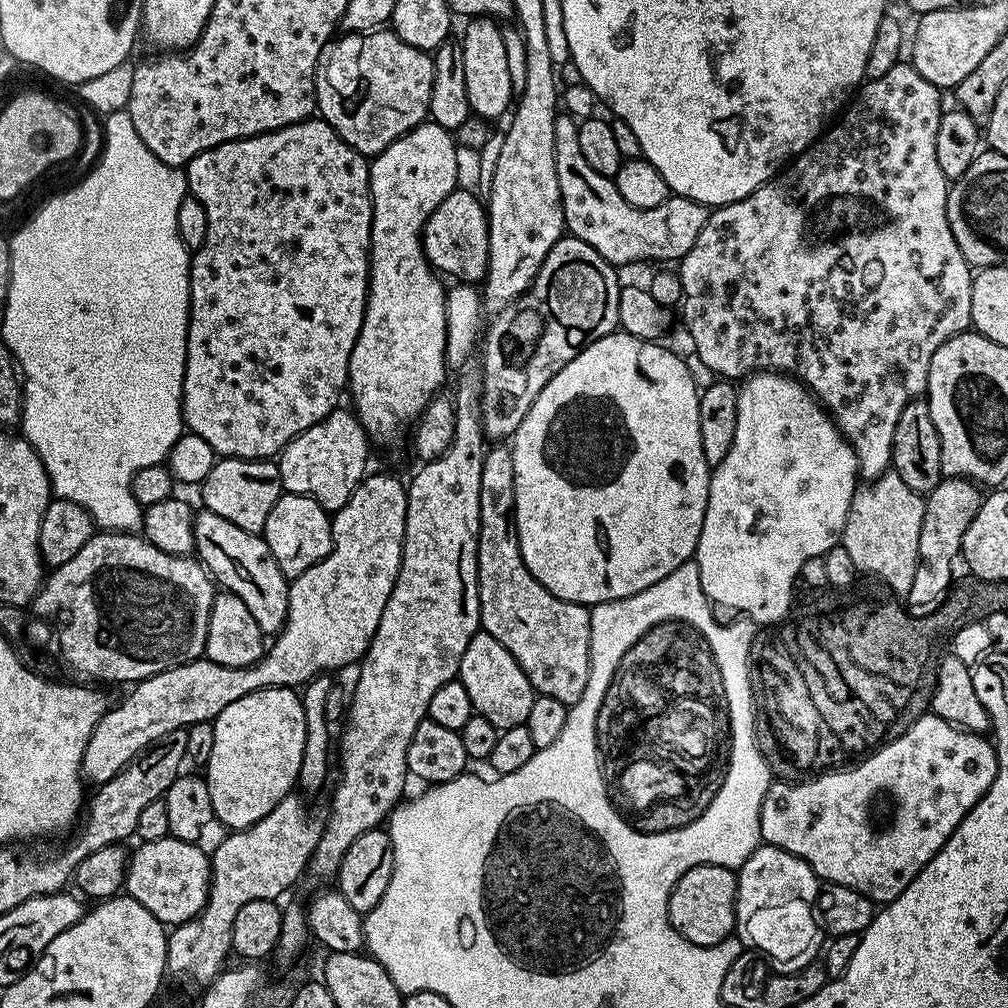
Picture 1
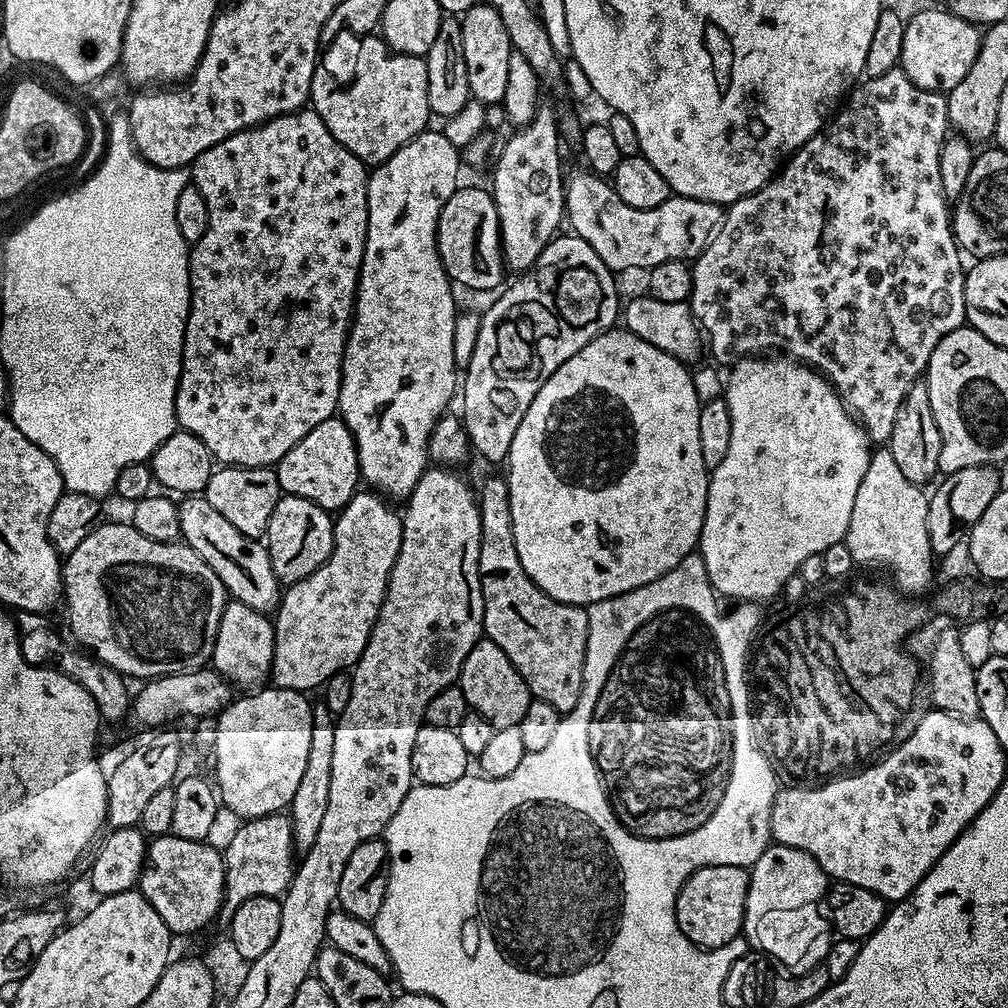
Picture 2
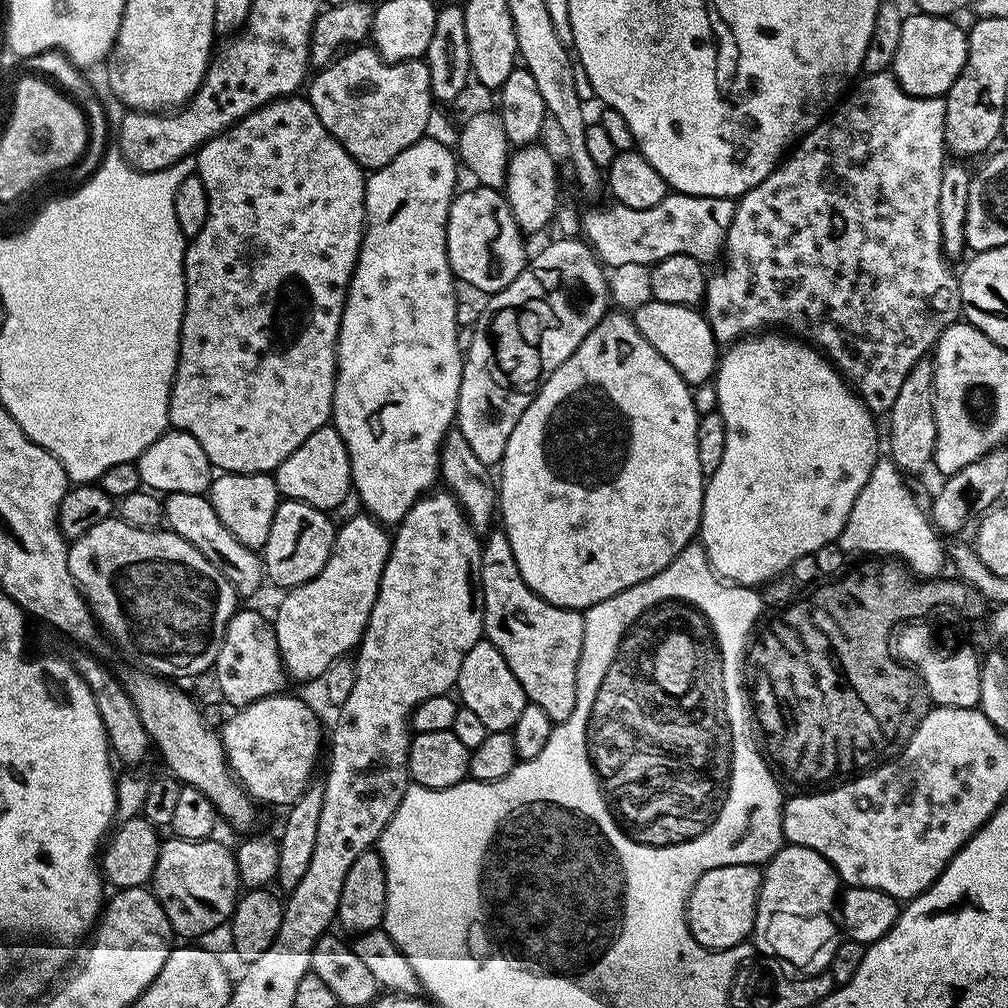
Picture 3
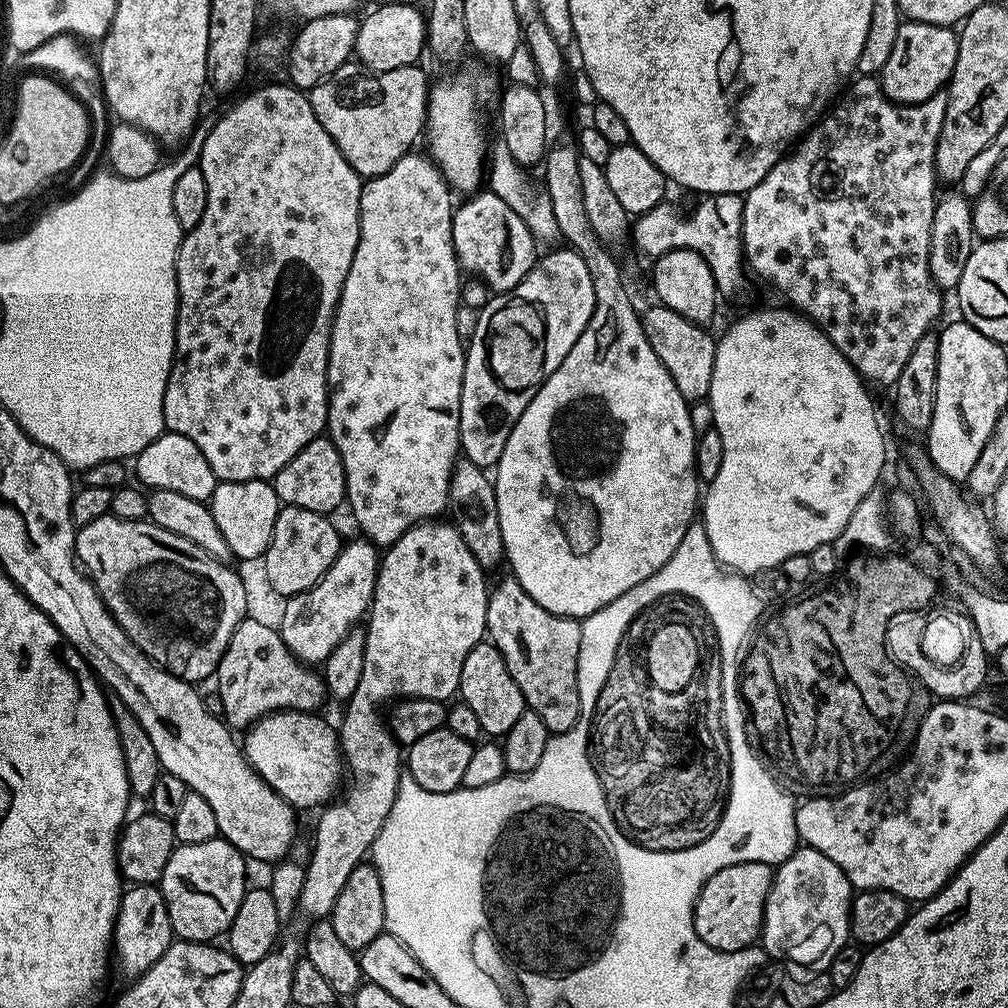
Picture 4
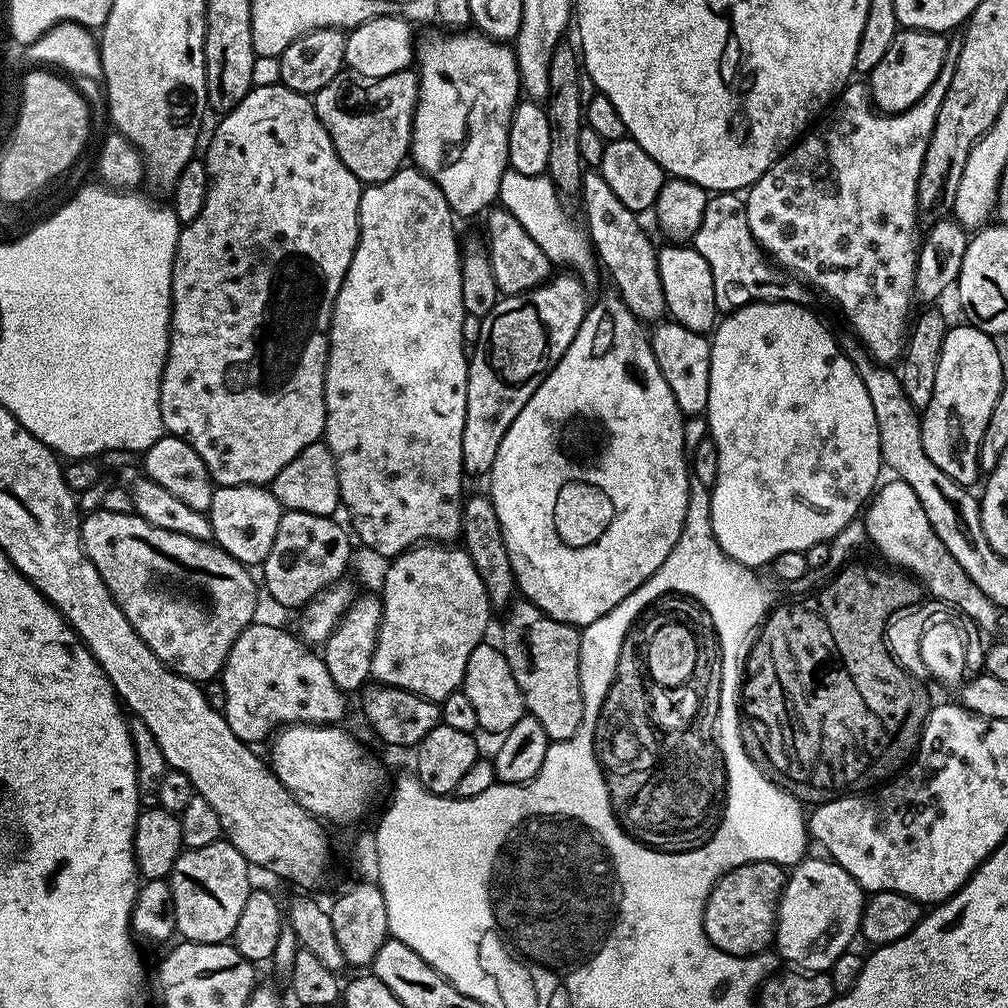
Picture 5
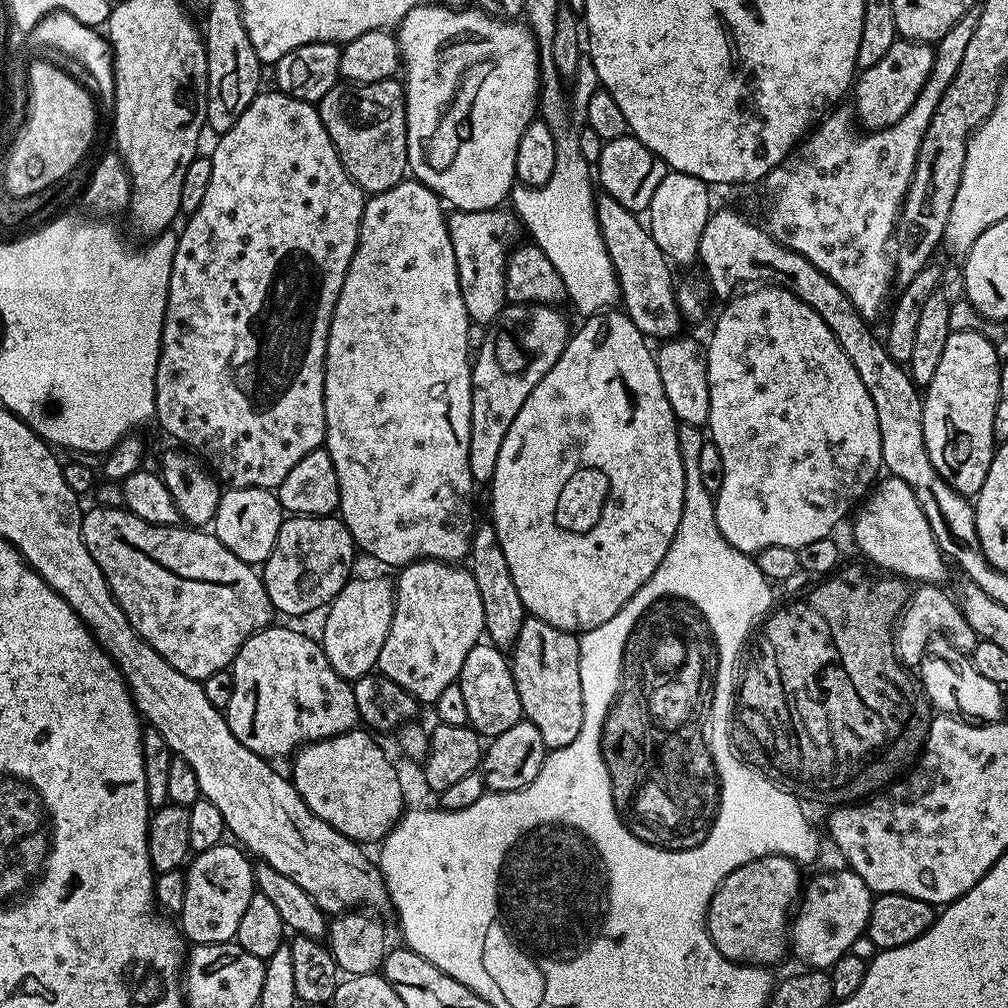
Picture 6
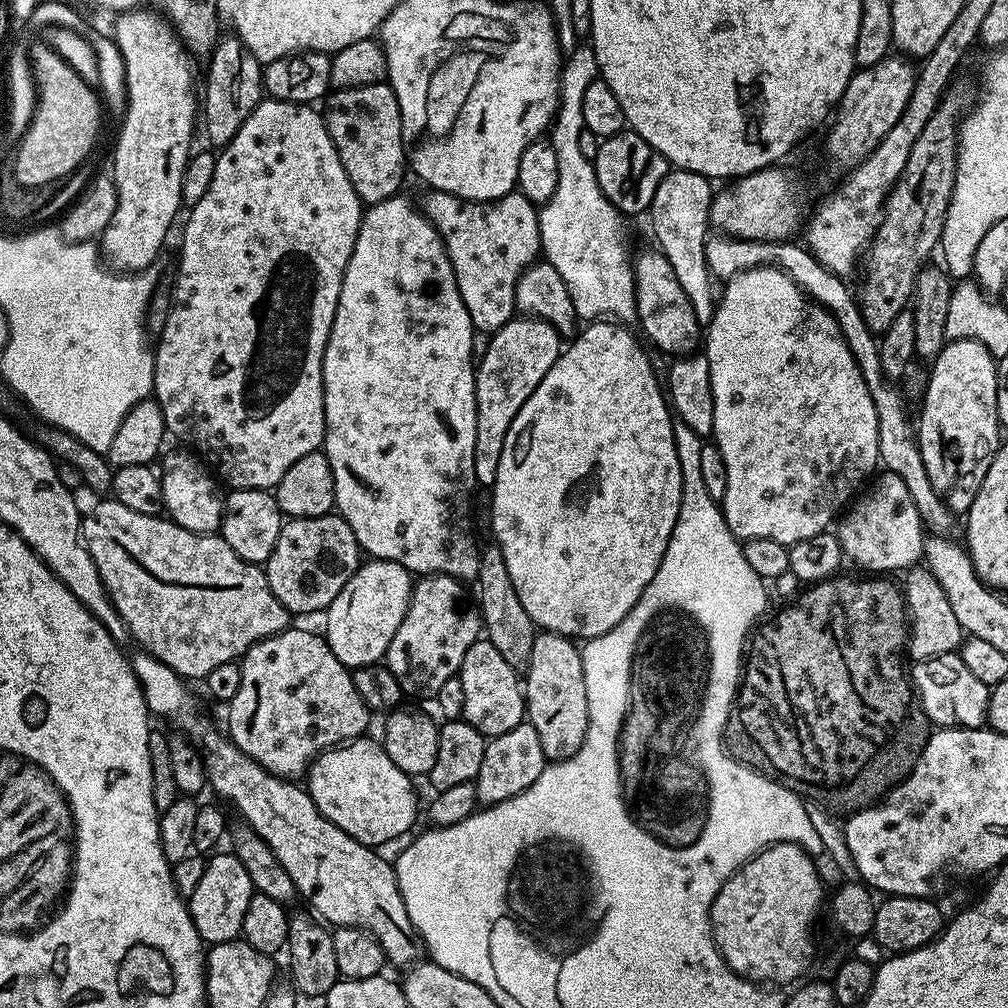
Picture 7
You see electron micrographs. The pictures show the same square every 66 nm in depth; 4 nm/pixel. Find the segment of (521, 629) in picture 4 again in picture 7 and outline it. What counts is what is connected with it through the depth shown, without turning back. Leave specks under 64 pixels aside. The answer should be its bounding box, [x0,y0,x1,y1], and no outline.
[522,631,588,761]

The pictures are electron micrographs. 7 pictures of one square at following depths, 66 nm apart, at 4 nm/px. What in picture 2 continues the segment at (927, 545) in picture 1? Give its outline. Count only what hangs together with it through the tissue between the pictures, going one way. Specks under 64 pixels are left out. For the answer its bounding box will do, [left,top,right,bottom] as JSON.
[926,466,1002,557]

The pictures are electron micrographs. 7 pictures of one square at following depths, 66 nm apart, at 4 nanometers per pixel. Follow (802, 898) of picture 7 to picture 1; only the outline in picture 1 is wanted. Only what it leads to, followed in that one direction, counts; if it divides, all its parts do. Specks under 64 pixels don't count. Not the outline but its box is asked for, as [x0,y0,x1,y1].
[668,864,736,946]

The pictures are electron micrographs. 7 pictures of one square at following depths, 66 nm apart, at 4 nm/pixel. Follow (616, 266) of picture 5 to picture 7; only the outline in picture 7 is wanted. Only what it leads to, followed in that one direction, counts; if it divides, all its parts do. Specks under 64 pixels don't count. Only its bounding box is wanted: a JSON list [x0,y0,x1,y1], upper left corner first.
[632,250,702,358]

